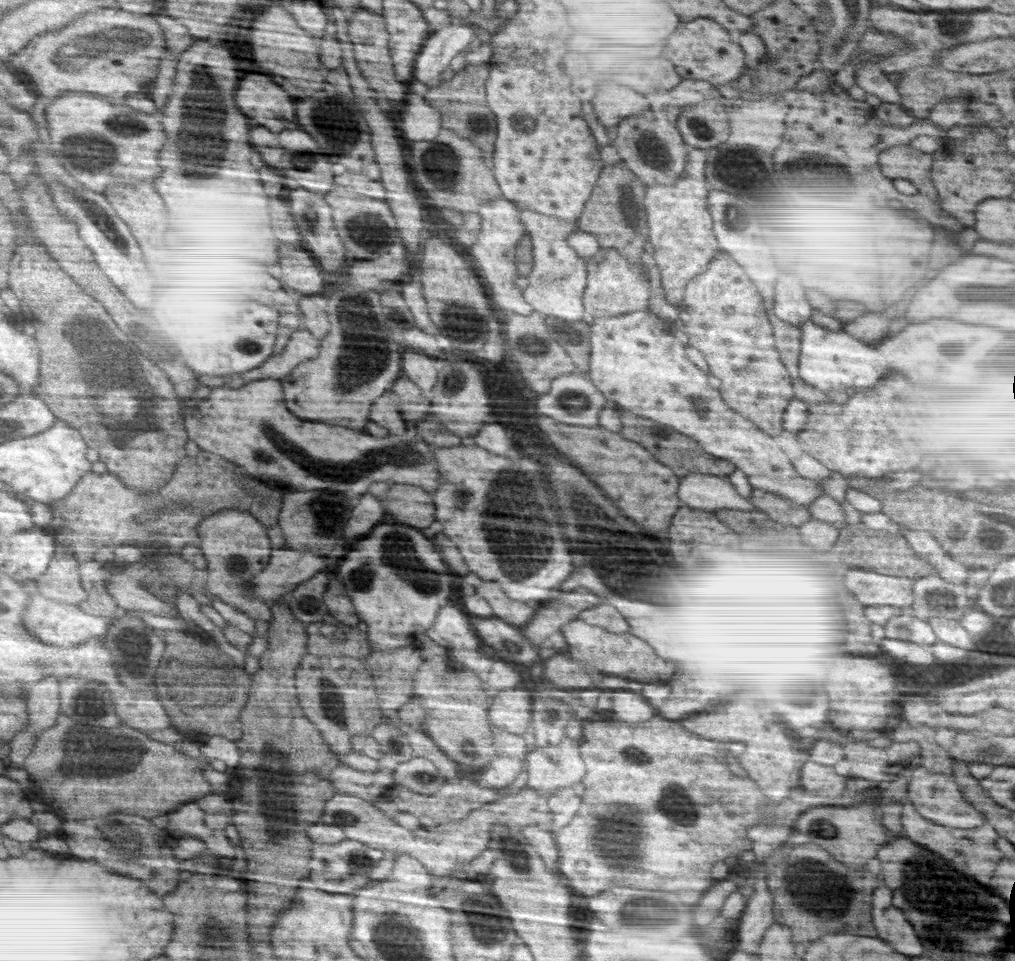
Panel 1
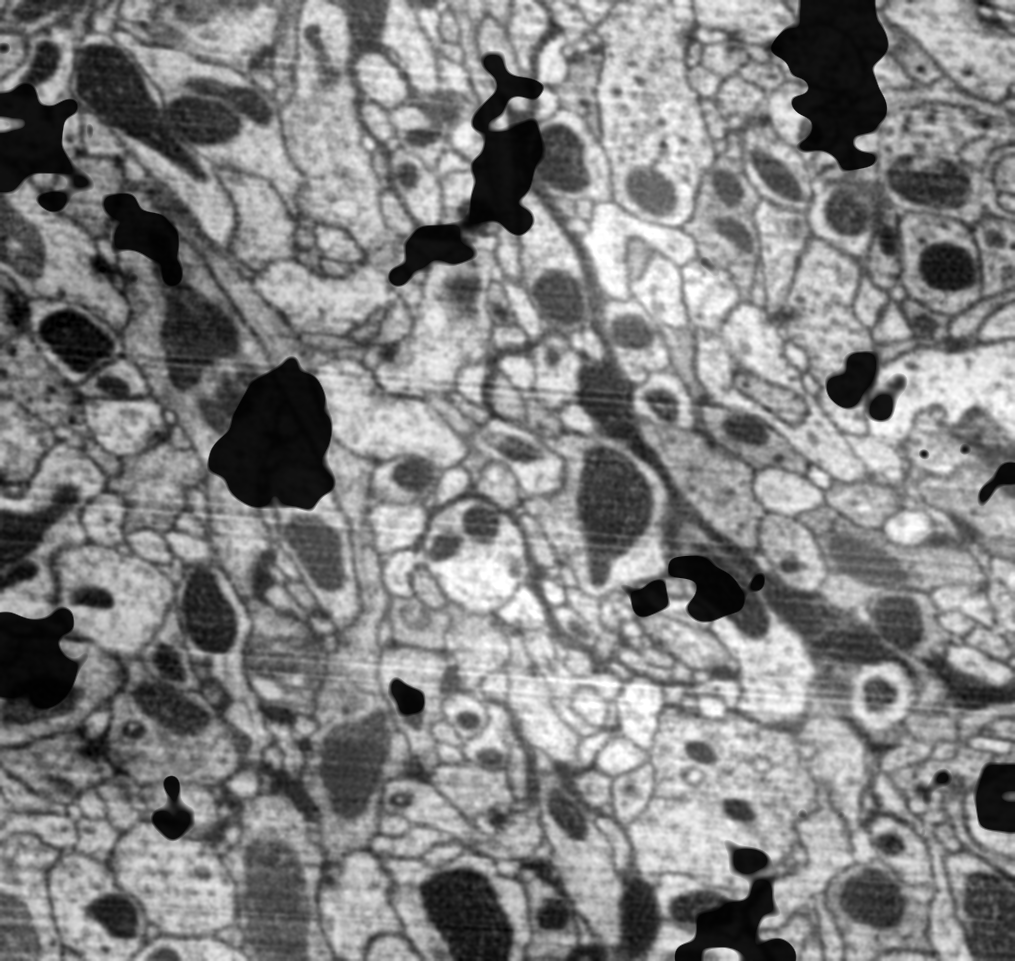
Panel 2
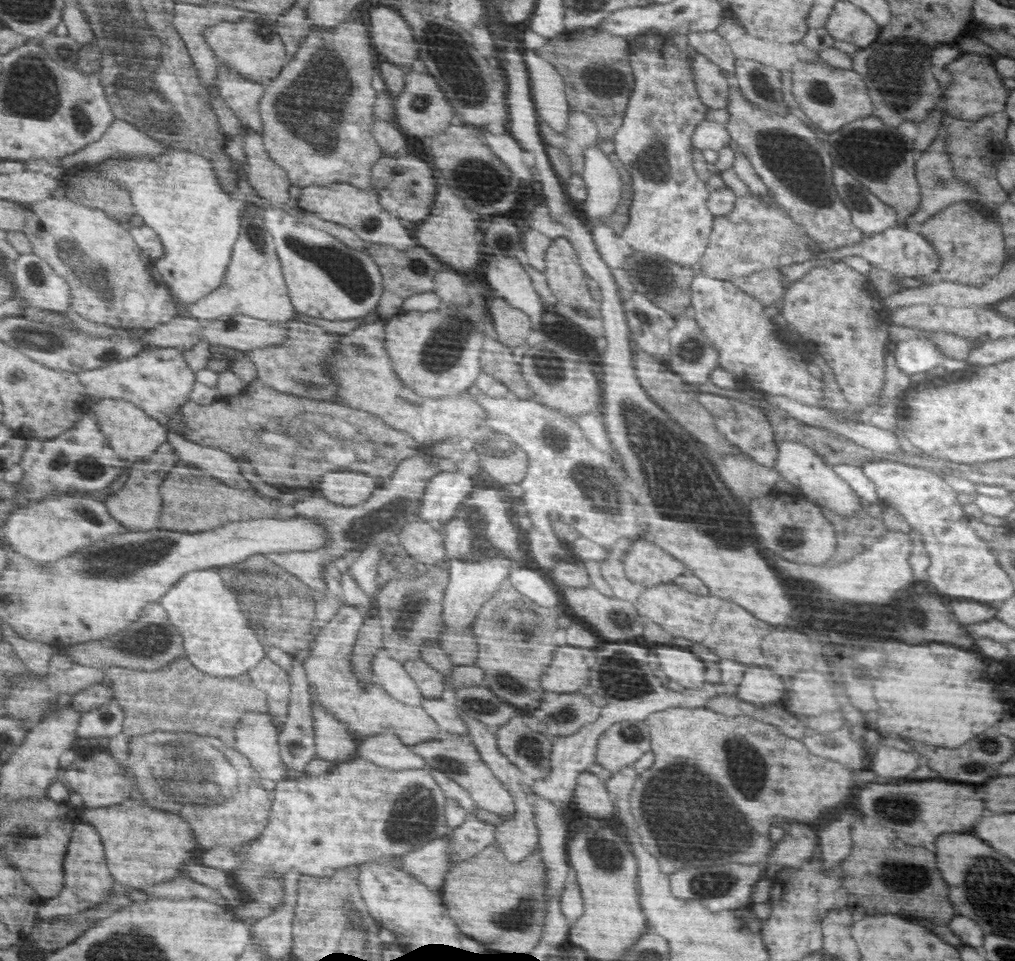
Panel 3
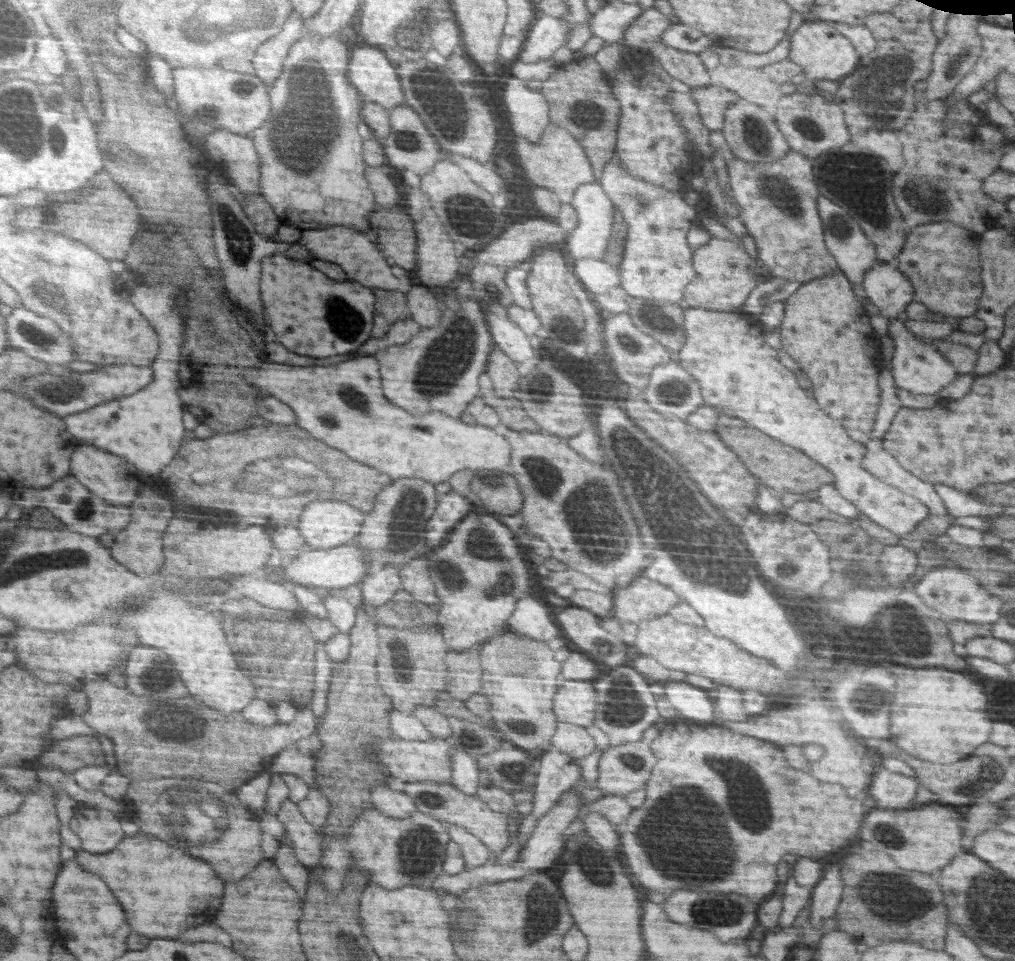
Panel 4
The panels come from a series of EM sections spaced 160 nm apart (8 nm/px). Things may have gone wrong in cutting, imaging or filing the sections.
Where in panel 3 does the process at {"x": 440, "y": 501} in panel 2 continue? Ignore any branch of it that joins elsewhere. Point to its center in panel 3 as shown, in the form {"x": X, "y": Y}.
{"x": 445, "y": 494}

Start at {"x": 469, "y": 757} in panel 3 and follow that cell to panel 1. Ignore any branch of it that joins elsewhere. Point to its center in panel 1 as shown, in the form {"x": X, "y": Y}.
{"x": 440, "y": 849}

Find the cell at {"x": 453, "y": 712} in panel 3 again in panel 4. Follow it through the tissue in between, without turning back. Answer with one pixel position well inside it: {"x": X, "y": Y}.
{"x": 466, "y": 770}

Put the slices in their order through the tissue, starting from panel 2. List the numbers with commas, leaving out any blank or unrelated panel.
2, 1, 4, 3

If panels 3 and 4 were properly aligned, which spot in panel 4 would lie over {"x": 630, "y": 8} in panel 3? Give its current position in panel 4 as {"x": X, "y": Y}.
{"x": 610, "y": 41}

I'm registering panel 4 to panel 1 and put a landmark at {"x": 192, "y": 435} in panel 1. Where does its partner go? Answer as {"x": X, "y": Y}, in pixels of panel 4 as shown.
{"x": 284, "y": 406}

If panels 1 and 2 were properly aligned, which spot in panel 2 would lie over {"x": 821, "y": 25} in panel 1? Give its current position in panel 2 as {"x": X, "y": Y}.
{"x": 937, "y": 36}

